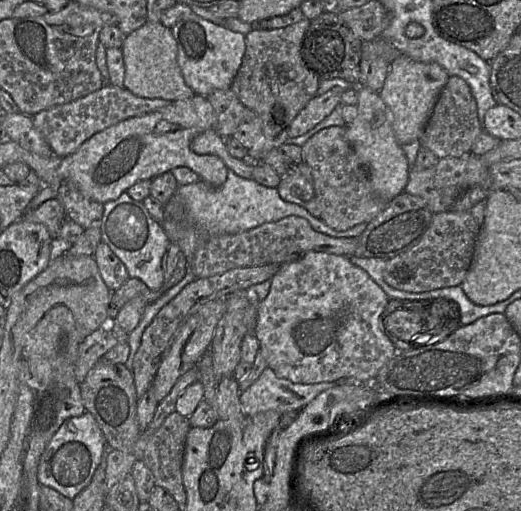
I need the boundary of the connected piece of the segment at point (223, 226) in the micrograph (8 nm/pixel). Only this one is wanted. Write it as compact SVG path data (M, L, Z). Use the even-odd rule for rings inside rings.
M231 170L228 171L227 180L220 187L213 187L200 181L179 186L176 197L184 206L186 224L164 220L162 226L170 242L177 242L181 251L186 255L188 260L186 273L192 273L193 256L197 249L216 235L248 231L289 216L304 218L316 232L334 238L358 238L369 224L361 223L346 231L336 231L311 215L305 208L282 200L276 188L268 188L253 179L242 178Z

